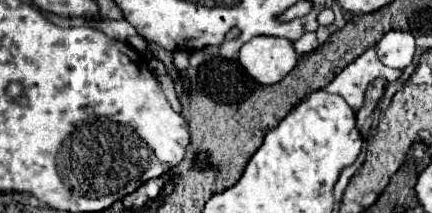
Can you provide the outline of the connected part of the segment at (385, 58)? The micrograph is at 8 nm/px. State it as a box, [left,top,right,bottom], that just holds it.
[376,31,414,69]

